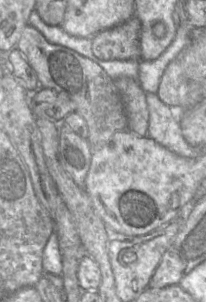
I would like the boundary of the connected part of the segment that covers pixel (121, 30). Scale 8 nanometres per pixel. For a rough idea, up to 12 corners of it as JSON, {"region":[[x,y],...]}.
{"region":[[137,16],[96,33],[100,60],[141,59]]}

